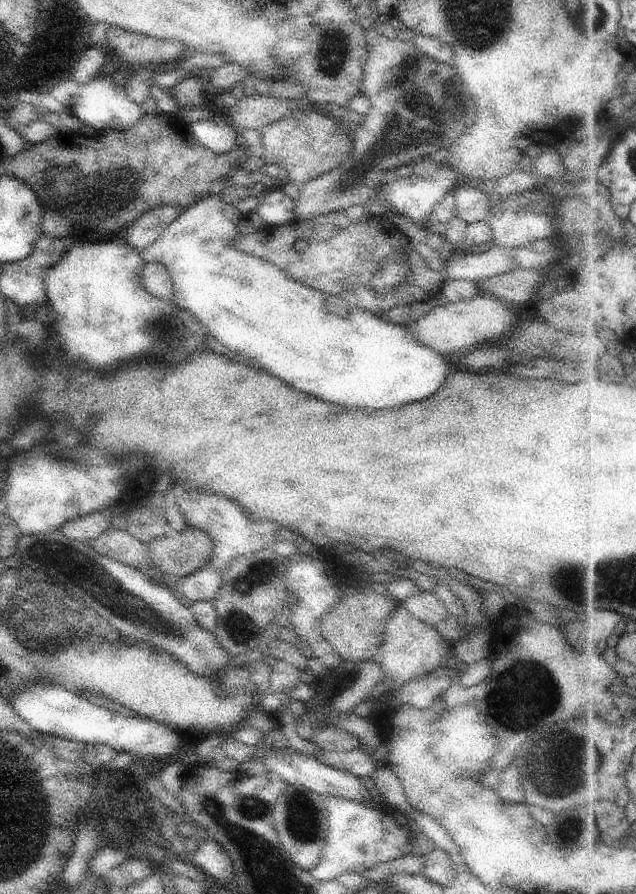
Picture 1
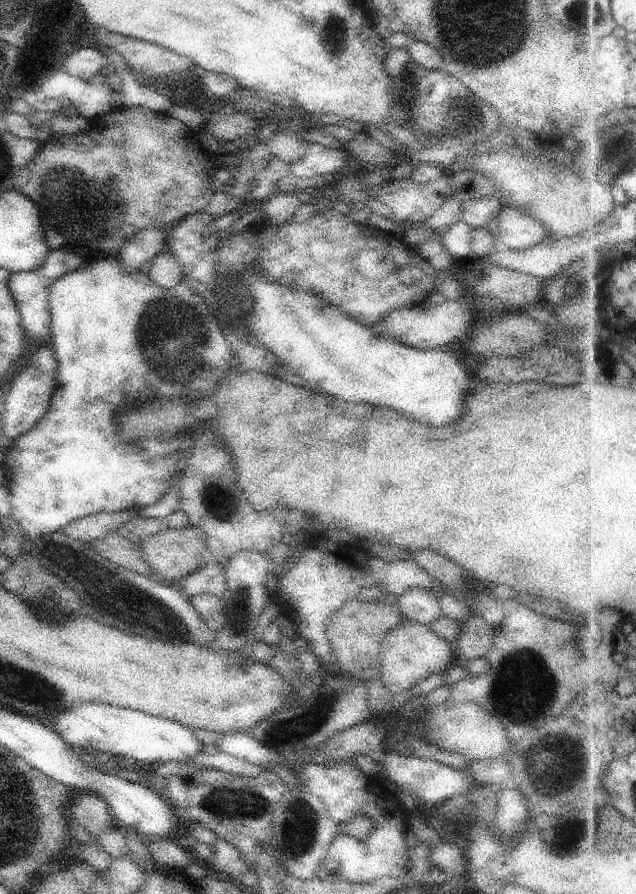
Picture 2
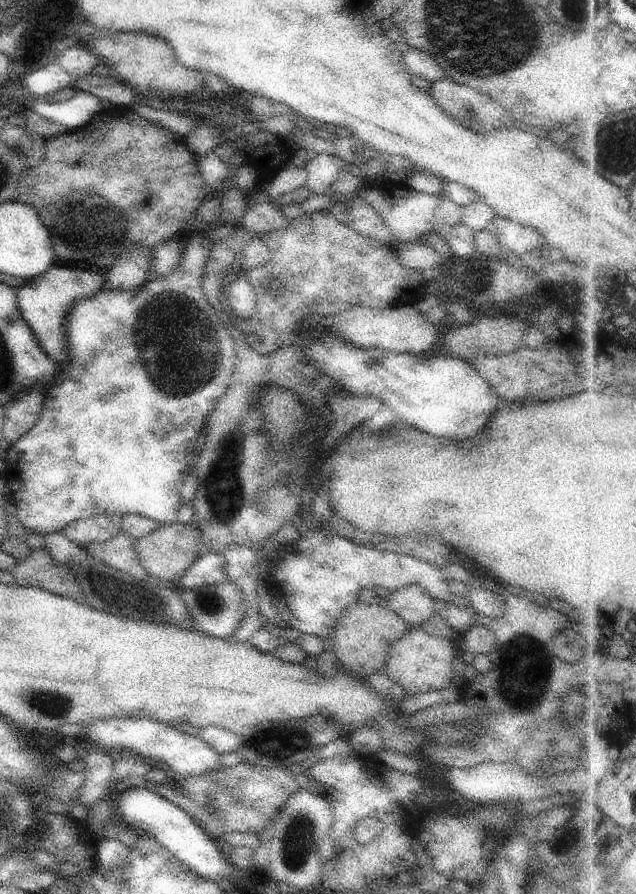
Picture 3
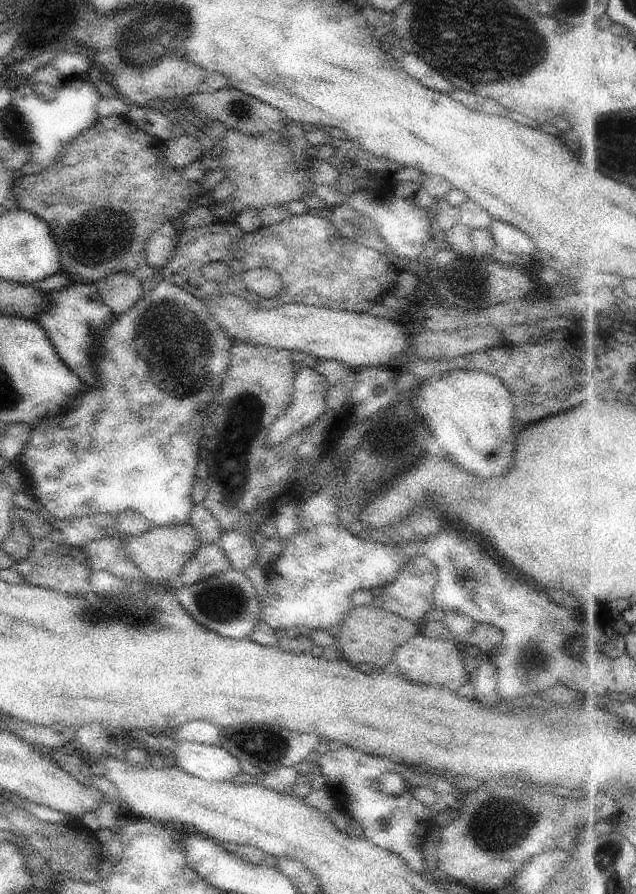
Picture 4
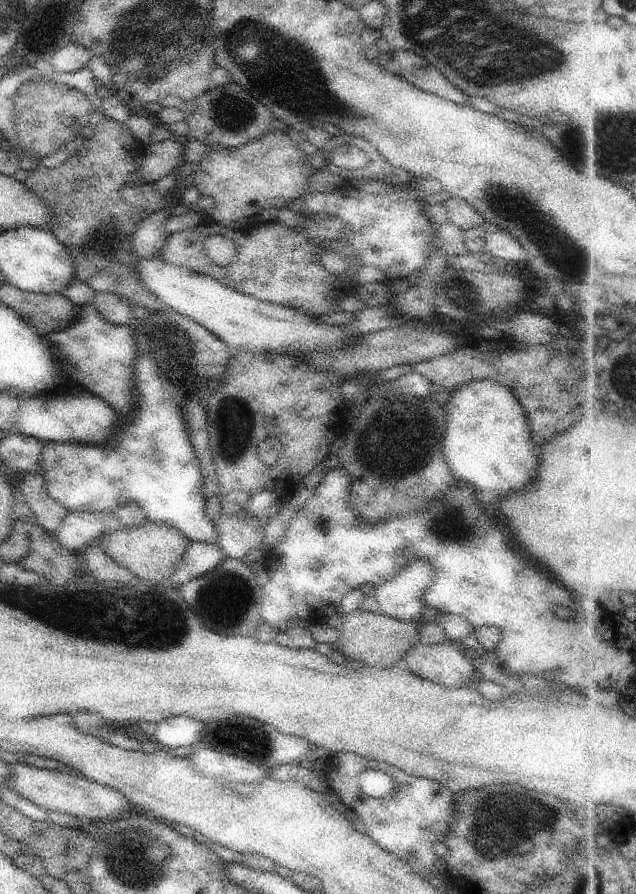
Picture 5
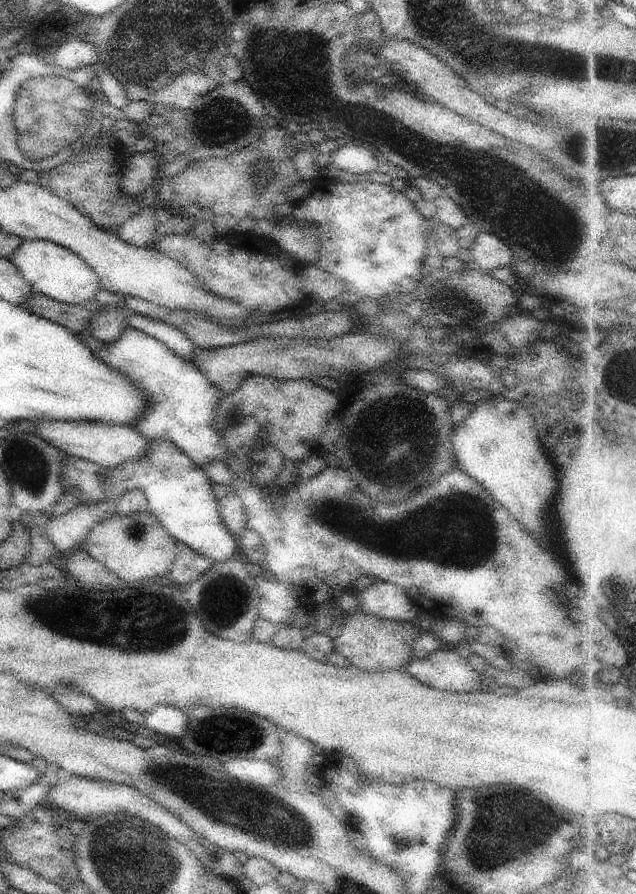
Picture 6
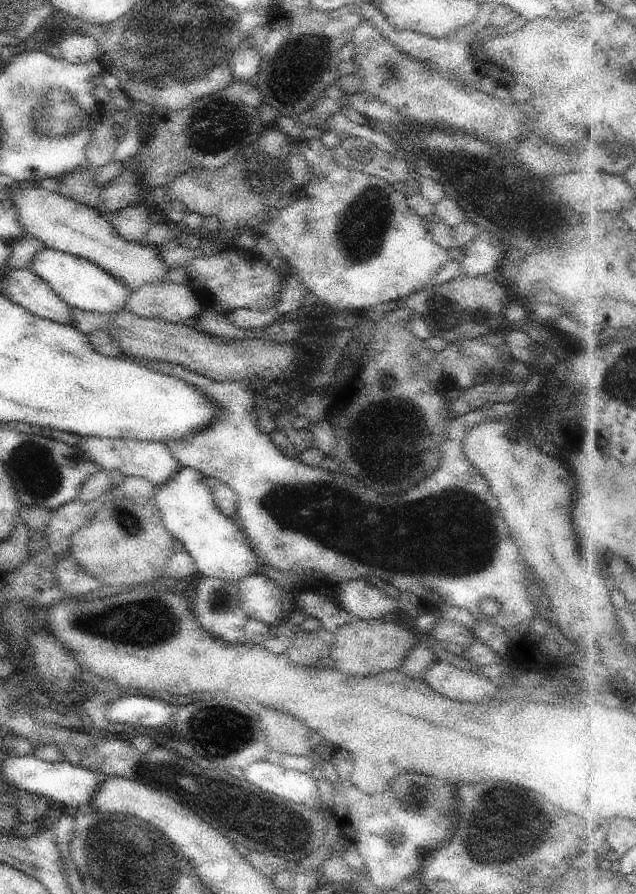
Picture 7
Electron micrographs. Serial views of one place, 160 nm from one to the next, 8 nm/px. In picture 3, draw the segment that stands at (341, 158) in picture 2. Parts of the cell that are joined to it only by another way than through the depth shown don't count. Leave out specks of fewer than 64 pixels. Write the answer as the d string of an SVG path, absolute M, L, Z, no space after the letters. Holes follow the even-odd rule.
M316 154L302 167L306 172L305 187L309 189L311 195L333 194L329 190L329 185L343 168L343 159L335 154Z

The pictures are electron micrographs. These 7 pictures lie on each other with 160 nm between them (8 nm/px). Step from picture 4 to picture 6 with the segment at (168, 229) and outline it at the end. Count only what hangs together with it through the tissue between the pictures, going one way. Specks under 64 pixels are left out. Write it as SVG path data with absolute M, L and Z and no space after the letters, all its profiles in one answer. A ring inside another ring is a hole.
M143 206L137 214L131 214L131 217L121 224L116 234L131 246L154 248L160 239L156 232L161 219L160 212L158 208Z

